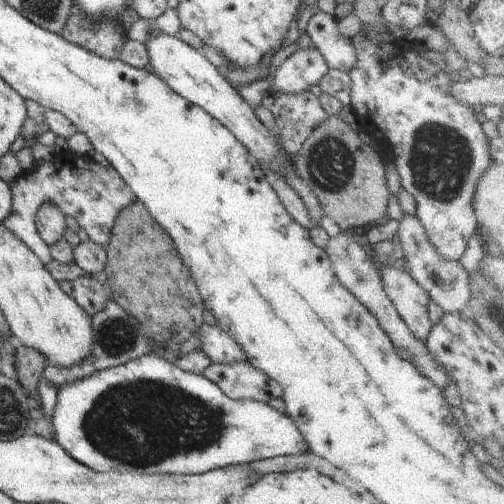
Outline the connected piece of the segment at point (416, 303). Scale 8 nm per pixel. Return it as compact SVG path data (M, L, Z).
M390 264L378 267L386 296L394 304L408 330L419 341L424 342L433 326L433 322L428 318L430 295L406 270L392 268Z

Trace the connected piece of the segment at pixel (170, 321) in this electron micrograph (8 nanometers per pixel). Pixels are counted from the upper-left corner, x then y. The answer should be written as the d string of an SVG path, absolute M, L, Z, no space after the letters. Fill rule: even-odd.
M134 200L128 208L120 210L110 234L111 239L105 248L107 263L103 273L109 297L116 301L118 306L124 308L132 318L136 318L144 334L148 334L152 340L153 353L158 358L173 363L180 354L178 348L181 343L187 337L197 335L203 323L204 302L200 300L196 286L192 286L188 268L180 262L180 256L168 232L152 218L148 208L140 200Z

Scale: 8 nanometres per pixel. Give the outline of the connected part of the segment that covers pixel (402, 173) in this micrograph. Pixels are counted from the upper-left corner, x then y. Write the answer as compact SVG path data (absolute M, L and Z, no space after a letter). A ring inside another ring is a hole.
M361 31L351 39L352 46L356 50L356 66L352 68L351 75L351 94L350 94L350 107L348 113L351 115L353 120L374 139L374 142L379 146L382 153L387 154L391 161L396 165L398 176L400 176L401 188L409 192L416 201L416 218L420 220L428 240L432 243L432 246L436 248L438 254L442 254L444 258L448 260L459 261L466 251L468 240L470 236L474 234L474 231L479 226L476 212L474 212L474 193L476 192L476 186L480 182L480 176L495 163L495 159L492 158L493 143L492 140L486 137L484 131L482 131L481 124L475 116L475 108L466 106L466 104L460 104L450 92L448 92L448 86L452 84L449 78L448 70L443 69L431 62L428 58L423 56L424 47L422 44L417 42L407 41L404 42L392 42L397 38L393 37L388 42L376 42L376 40L368 40L366 34Z

